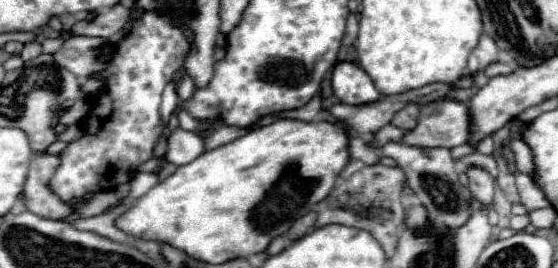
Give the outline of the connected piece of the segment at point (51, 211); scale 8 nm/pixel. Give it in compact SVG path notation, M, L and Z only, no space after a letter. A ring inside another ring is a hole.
M38 151L30 163L30 173L24 185L26 209L46 219L66 219L72 213L76 213L78 203L96 197L96 193L88 193L82 199L60 201L60 197L54 191L50 191L50 179L58 169L58 165L60 165L60 155Z

